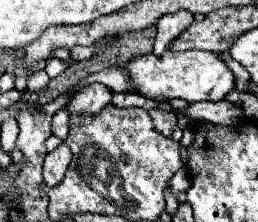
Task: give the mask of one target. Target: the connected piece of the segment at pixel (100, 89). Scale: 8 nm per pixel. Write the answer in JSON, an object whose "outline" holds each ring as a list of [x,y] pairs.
{"outline":[[[90,84],[72,96],[68,108],[72,114],[96,114],[110,102],[110,88],[106,88],[104,84]]]}

